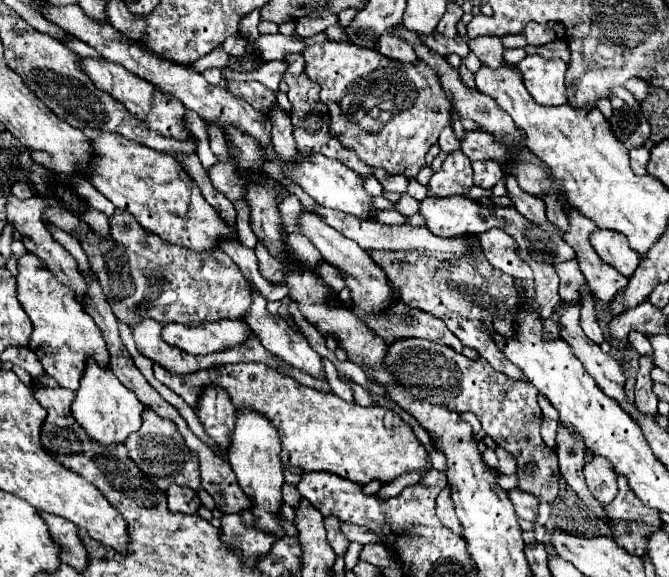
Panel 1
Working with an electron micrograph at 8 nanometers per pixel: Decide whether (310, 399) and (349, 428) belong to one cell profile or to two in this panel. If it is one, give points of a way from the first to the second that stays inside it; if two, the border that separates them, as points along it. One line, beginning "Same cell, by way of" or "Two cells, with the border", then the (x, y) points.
Same cell, by way of (339, 432)

